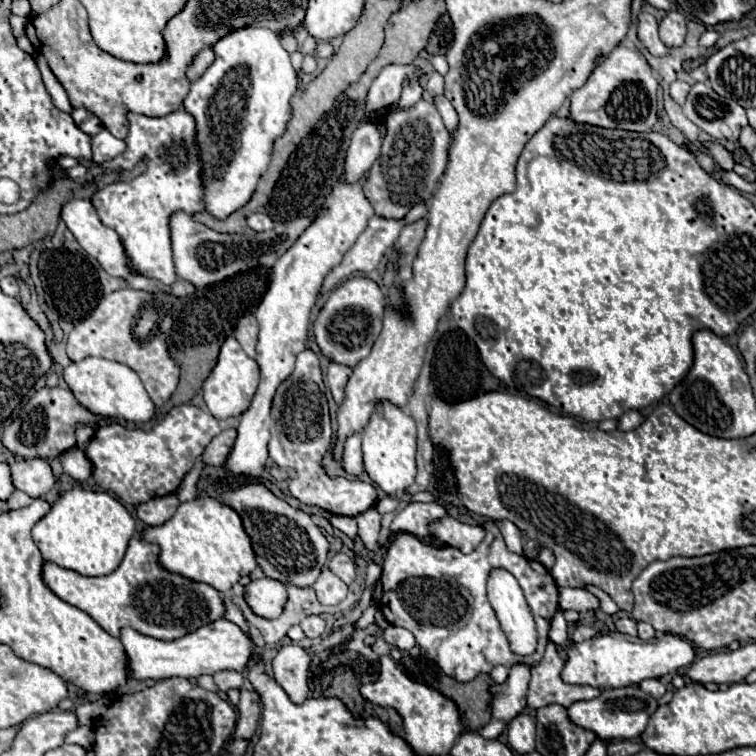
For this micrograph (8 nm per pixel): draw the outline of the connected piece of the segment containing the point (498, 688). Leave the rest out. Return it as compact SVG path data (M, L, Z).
M519 663L510 668L507 683L490 687L492 697L491 721L481 729L485 739L497 739L513 717L525 707L525 693L529 685L529 667Z

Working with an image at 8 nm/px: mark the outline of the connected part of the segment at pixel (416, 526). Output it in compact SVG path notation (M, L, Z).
M409 503L405 505L391 523L391 535L409 533L417 539L429 539L429 525L443 519L447 511L437 503Z

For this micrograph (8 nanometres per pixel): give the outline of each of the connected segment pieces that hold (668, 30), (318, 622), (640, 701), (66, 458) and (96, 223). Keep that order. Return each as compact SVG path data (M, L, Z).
M669 11L659 21L659 35L667 47L681 47L687 35L687 21L679 11Z
M311 615L311 617L307 617L307 619L301 621L301 629L303 629L303 633L309 639L317 639L317 637L321 637L325 633L325 621L321 617Z
M627 687L627 689L603 689L599 697L589 701L575 701L571 707L567 707L567 717L573 725L593 731L599 739L635 739L643 733L647 727L649 717L655 713L659 703L643 693L639 687Z
M69 451L61 459L65 473L69 473L75 481L87 481L93 477L93 465L89 459L81 459L81 451Z
M69 199L67 203L63 203L61 219L69 227L69 231L75 235L79 245L89 255L93 255L111 277L127 277L127 275L131 275L131 269L127 267L127 257L123 253L123 243L119 241L119 235L99 221L97 211L95 211L95 207L91 205L89 199Z

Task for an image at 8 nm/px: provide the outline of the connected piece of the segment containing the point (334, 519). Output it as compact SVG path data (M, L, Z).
M331 515L331 517L329 517L329 523L331 523L335 529L343 531L349 539L355 539L355 537L357 537L357 521L355 521L355 517Z

